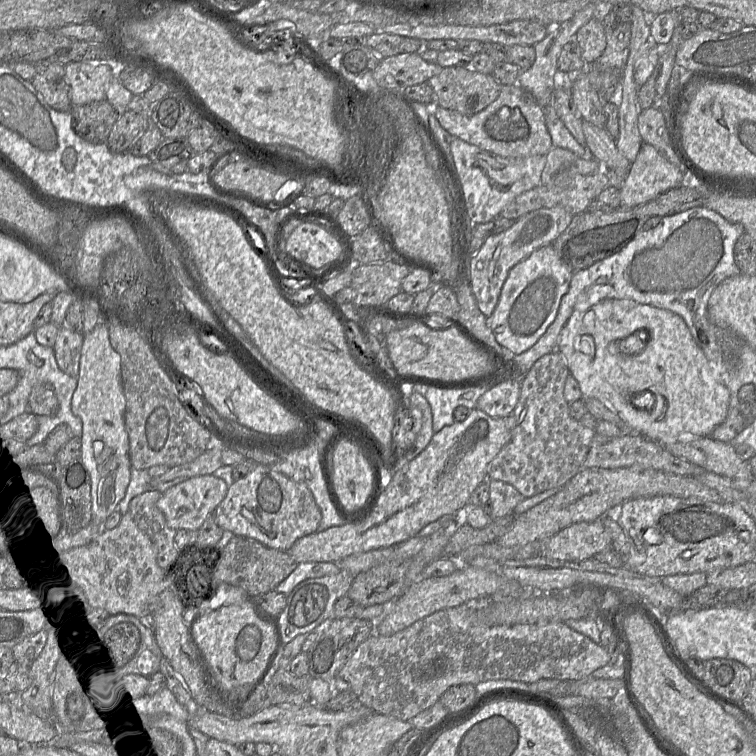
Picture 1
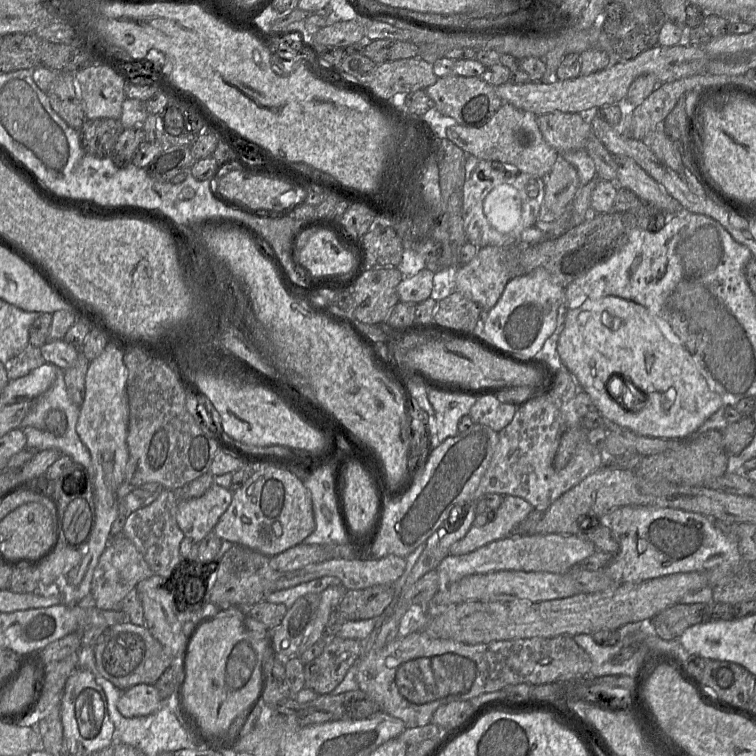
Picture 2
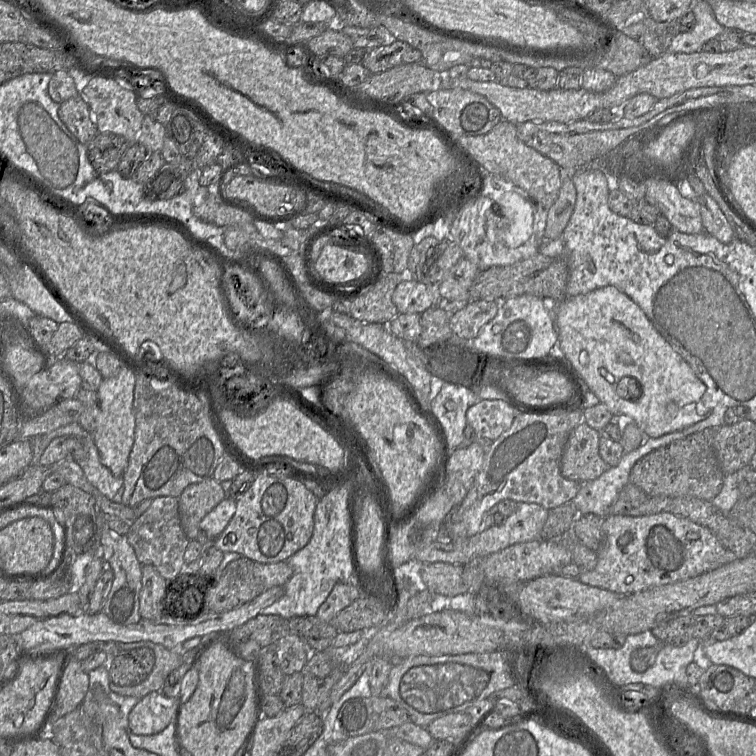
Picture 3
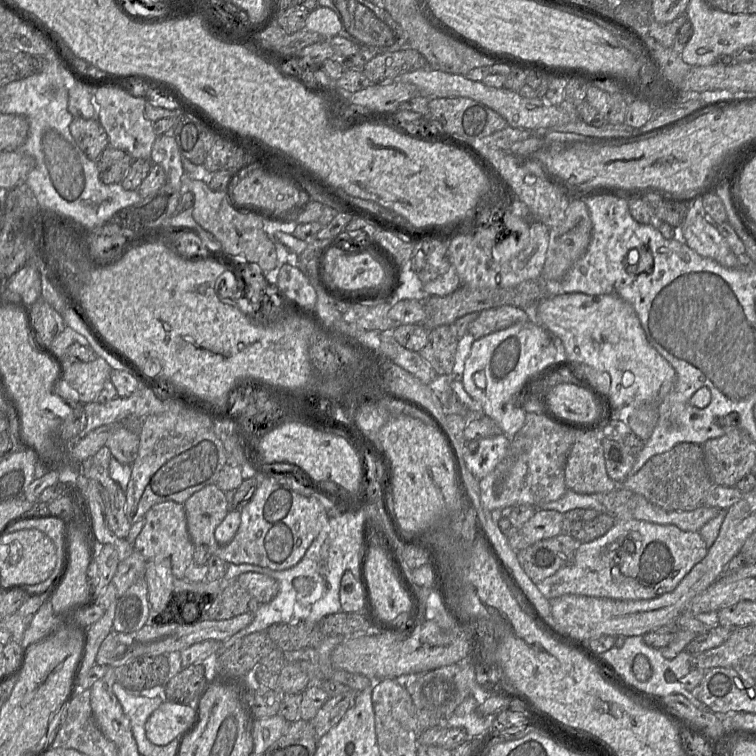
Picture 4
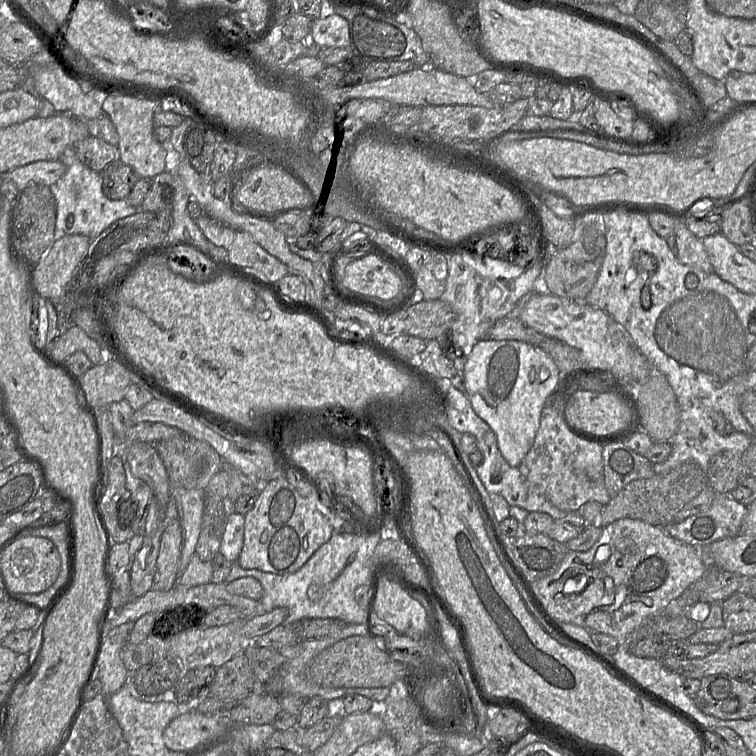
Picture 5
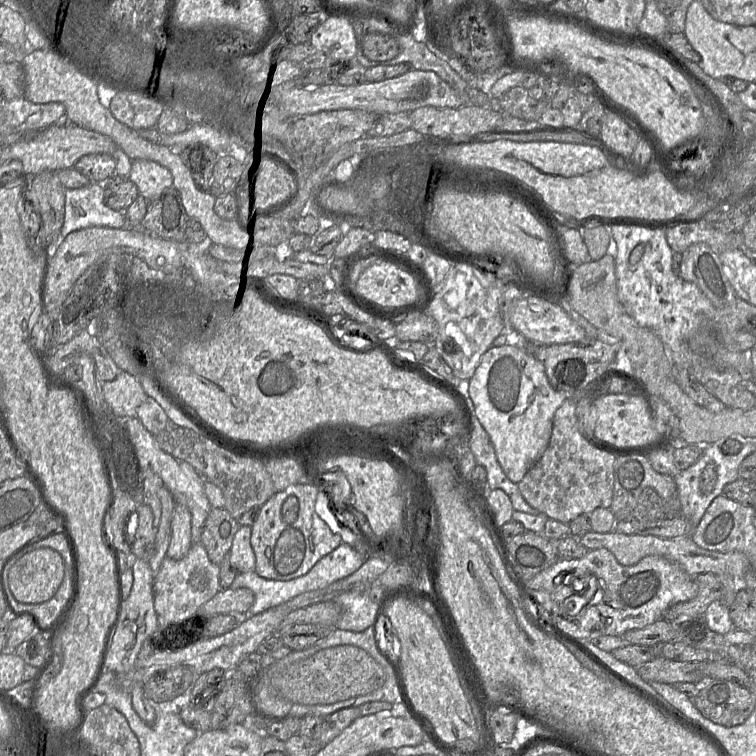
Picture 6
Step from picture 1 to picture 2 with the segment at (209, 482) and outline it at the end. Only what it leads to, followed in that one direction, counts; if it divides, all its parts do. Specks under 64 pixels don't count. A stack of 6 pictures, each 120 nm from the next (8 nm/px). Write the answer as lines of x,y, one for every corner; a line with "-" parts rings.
214,483
202,496
179,499
176,519
185,537
200,542
213,531
232,501
233,491

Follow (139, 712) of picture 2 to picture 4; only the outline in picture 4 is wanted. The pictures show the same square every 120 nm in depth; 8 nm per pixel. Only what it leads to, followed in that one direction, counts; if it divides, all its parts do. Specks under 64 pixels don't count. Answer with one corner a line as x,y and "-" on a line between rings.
163,701
153,711
145,724
147,739
158,746
165,746
190,732
197,719
195,706

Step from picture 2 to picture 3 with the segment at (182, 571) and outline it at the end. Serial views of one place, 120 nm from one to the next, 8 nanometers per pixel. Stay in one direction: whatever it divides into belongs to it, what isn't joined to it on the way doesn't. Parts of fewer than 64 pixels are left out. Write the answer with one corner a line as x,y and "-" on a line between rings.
235,552
224,553
219,567
213,574
184,574
167,581
165,613
175,618
196,619
209,612
206,595
219,580
227,563
242,557

